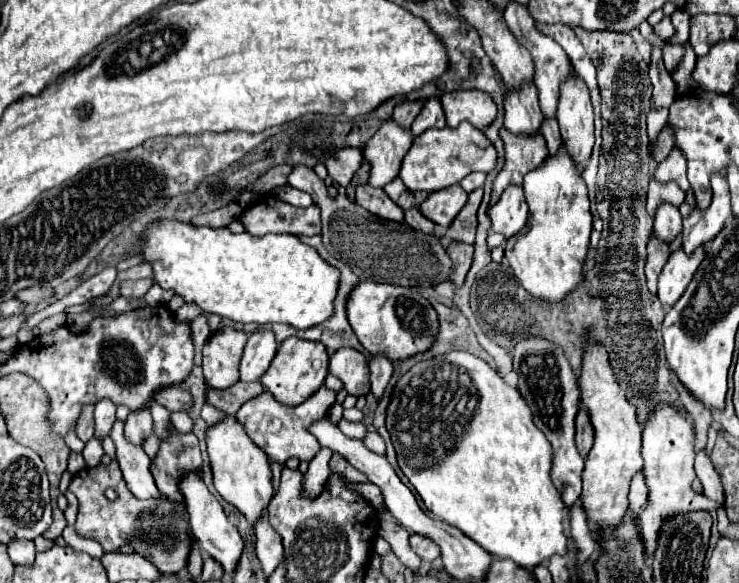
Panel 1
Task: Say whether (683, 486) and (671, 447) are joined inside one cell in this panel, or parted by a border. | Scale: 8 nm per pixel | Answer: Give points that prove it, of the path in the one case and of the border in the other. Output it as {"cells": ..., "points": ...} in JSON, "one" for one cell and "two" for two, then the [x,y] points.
{"cells":"one","points":[[673,467]]}

